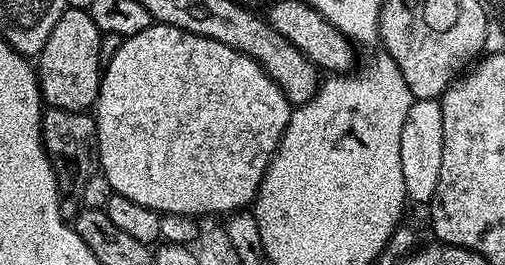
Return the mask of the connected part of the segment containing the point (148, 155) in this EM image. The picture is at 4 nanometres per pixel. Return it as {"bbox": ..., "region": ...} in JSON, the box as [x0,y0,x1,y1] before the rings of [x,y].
{"bbox":[95,21,291,217],"region":[[[153,21],[147,29],[128,36],[119,53],[115,53],[115,57],[111,57],[111,61],[104,64],[101,72],[101,88],[95,104],[99,171],[107,177],[114,193],[128,197],[152,211],[160,211],[162,215],[225,217],[234,211],[248,208],[256,199],[257,191],[267,173],[267,165],[273,160],[279,141],[287,129],[290,114],[291,104],[283,89],[279,89],[279,85],[252,57],[244,55],[239,49],[231,49],[231,45],[223,45],[223,41],[199,37],[195,33],[187,33],[183,29],[175,29],[166,23]]]}

